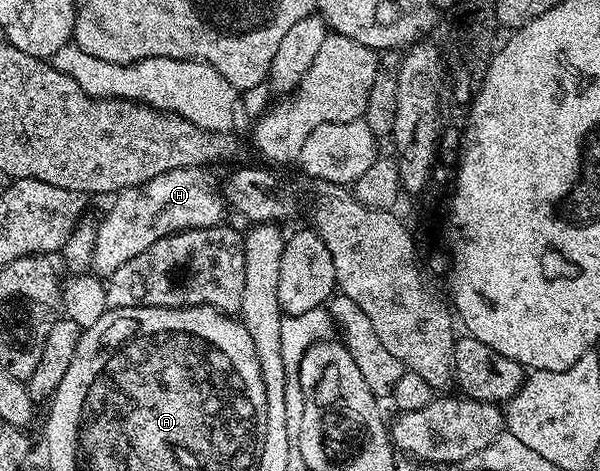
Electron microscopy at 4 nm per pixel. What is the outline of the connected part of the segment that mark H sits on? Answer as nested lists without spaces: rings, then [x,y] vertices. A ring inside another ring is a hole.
[[[181,167],[172,169],[168,173],[160,173],[148,181],[144,181],[135,187],[125,187],[123,191],[117,192],[113,196],[110,208],[106,211],[106,216],[96,227],[96,241],[90,254],[90,267],[99,276],[108,277],[124,265],[124,261],[132,261],[132,257],[137,257],[139,253],[144,253],[151,245],[156,245],[169,235],[175,235],[188,229],[208,229],[209,227],[219,226],[227,214],[228,208],[223,196],[214,188],[214,183],[210,180],[209,170],[200,167]]]

